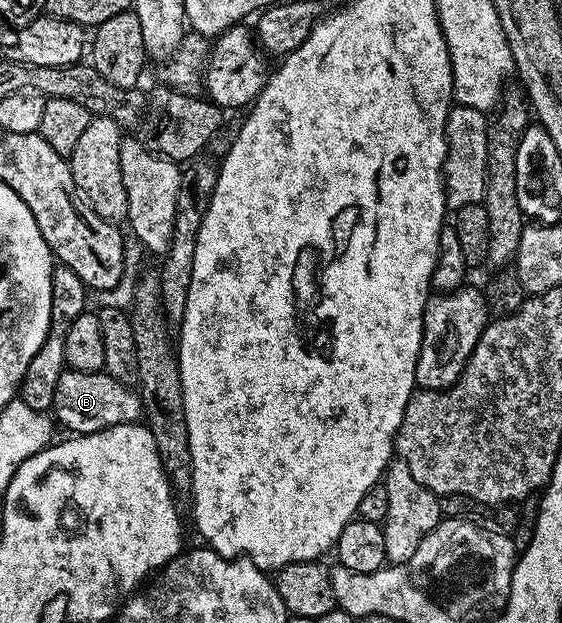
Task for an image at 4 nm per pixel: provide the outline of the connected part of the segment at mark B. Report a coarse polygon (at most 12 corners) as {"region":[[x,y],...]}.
{"region":[[66,370],[56,423],[86,436],[142,419],[140,395],[100,372]]}

